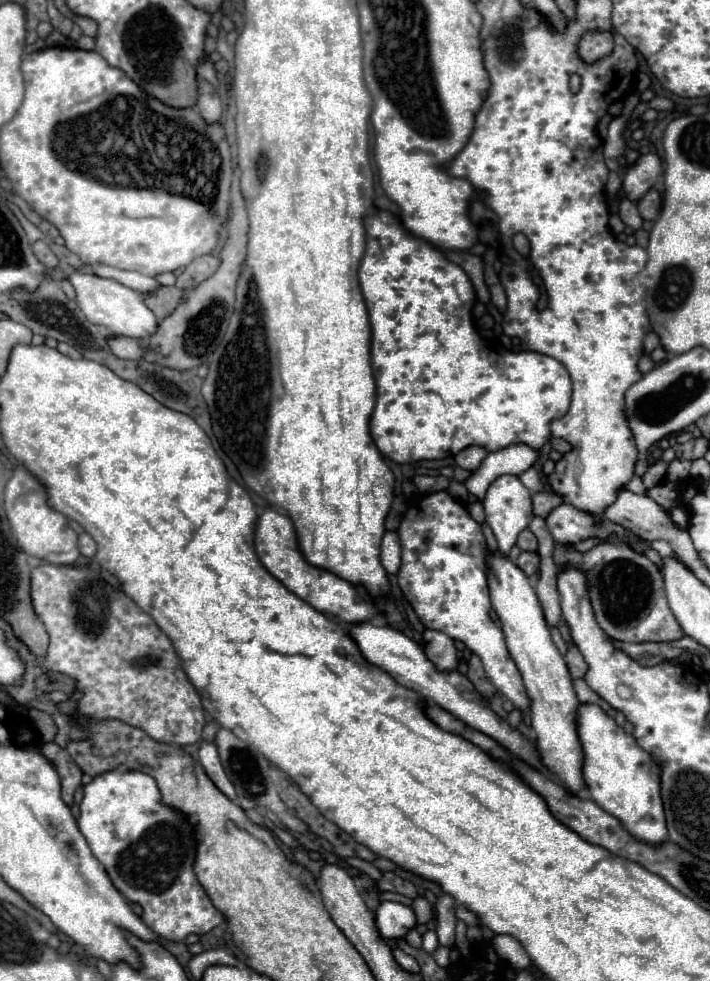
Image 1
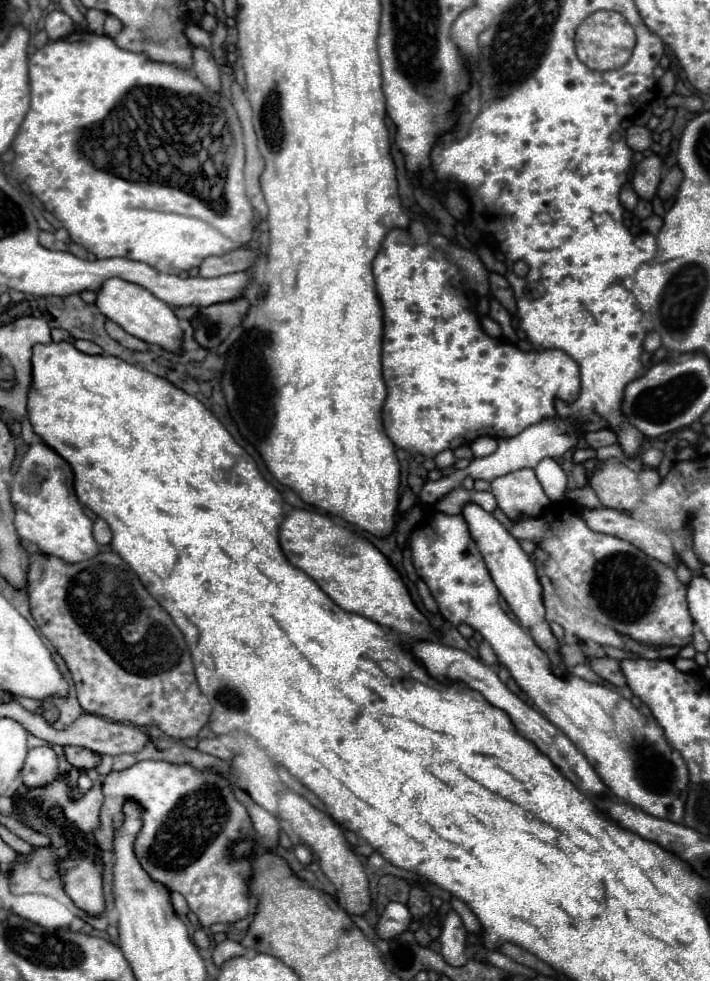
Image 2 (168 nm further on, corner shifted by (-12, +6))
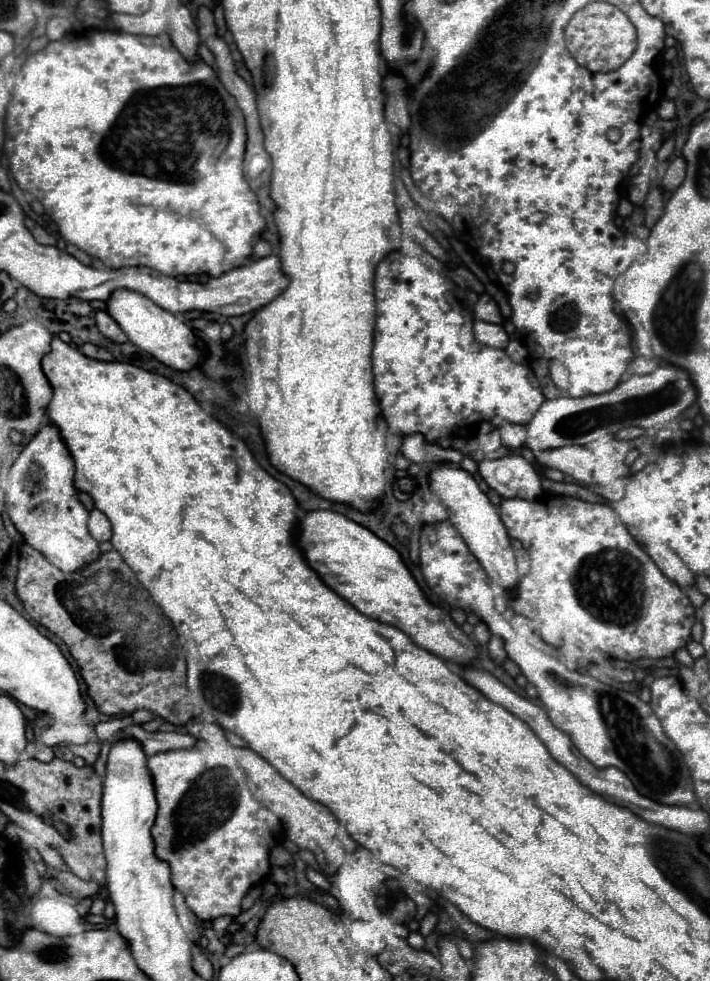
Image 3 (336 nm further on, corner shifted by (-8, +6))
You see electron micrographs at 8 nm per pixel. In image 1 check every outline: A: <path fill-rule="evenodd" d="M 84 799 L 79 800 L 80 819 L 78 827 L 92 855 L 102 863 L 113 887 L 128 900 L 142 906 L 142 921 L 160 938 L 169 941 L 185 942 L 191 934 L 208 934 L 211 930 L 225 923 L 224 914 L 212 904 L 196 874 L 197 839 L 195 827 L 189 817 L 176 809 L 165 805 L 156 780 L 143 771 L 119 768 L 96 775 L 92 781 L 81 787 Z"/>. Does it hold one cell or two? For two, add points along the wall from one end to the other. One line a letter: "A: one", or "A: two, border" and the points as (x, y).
A: one

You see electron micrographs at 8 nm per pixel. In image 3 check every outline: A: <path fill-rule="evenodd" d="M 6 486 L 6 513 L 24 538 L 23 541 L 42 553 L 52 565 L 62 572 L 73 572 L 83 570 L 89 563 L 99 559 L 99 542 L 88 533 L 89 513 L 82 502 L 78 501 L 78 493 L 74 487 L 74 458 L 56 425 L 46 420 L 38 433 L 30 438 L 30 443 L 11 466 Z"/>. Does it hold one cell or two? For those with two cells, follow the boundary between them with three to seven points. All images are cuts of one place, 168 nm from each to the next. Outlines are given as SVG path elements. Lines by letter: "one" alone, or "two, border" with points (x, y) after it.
A: one

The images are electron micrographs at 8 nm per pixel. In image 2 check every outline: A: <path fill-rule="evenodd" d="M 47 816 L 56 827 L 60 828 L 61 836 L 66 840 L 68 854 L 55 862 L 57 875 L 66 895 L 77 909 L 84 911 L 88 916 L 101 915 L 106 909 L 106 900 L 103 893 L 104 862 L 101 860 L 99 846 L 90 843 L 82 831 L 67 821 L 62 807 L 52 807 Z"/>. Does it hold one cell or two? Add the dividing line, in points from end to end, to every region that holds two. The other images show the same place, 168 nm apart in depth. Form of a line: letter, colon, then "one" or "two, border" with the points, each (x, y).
A: one

